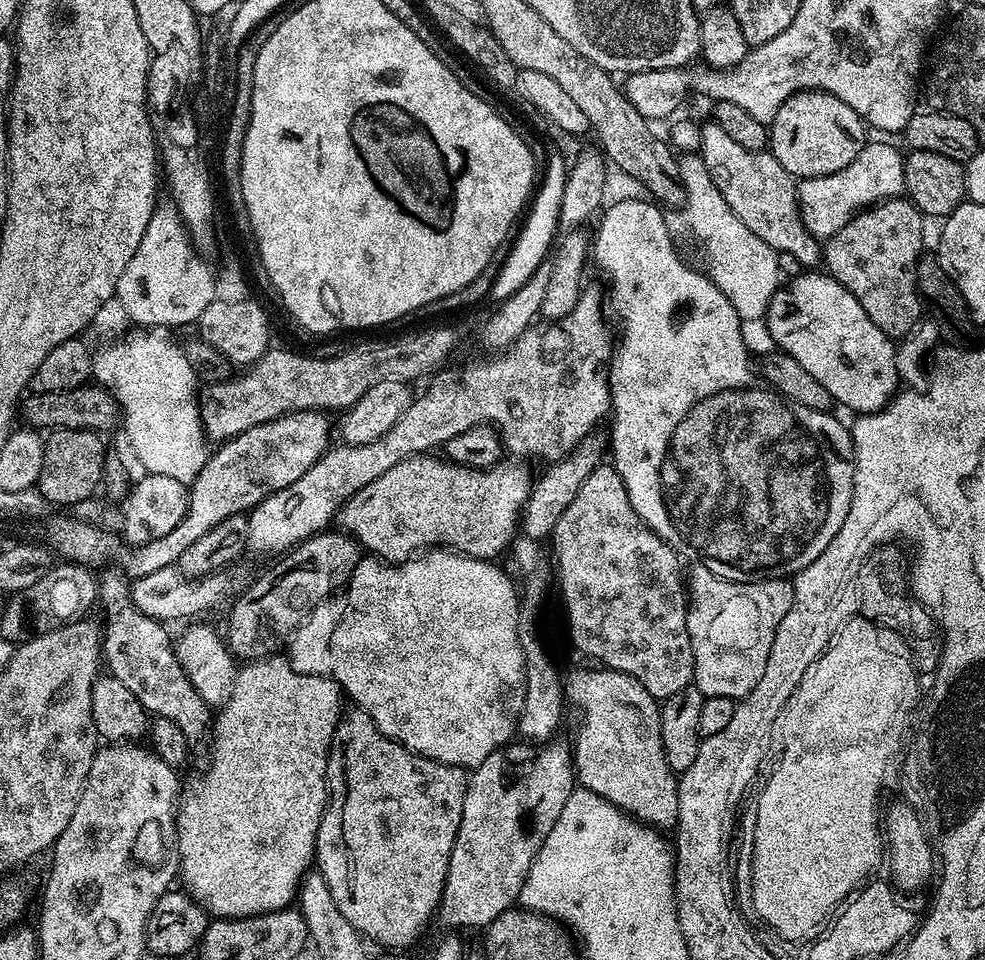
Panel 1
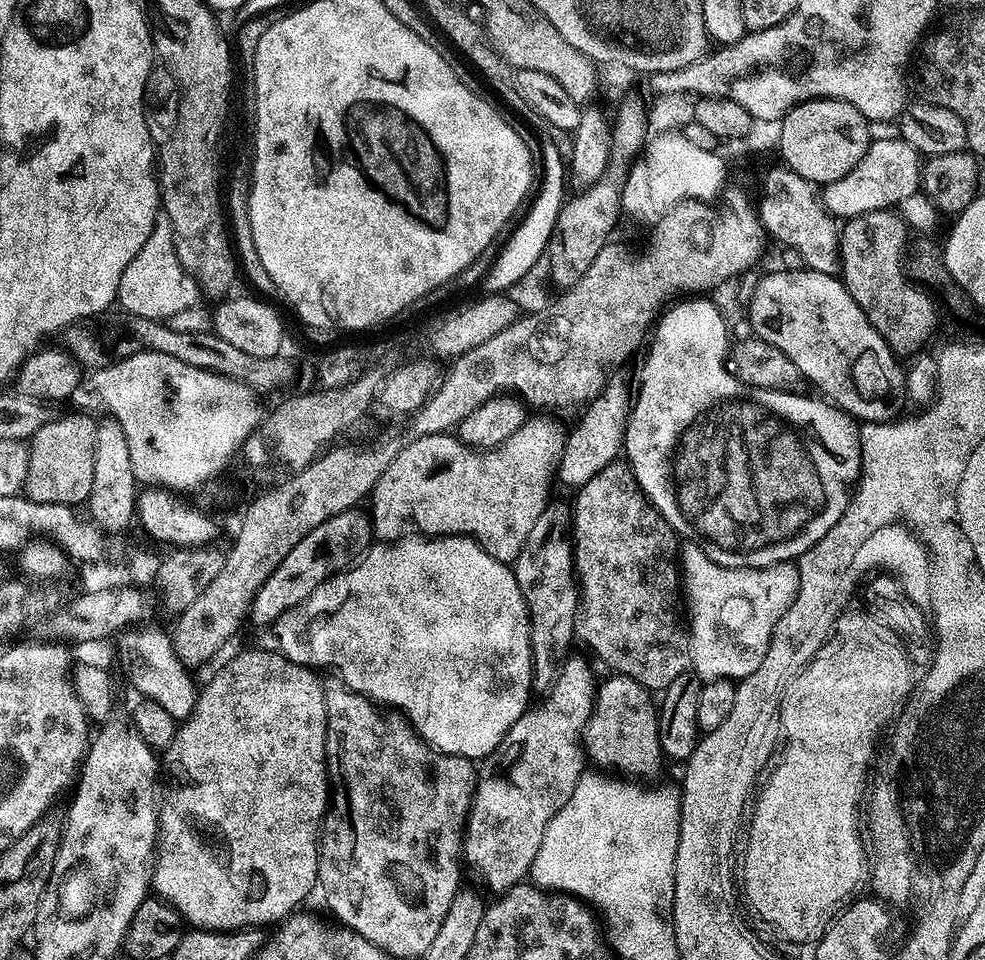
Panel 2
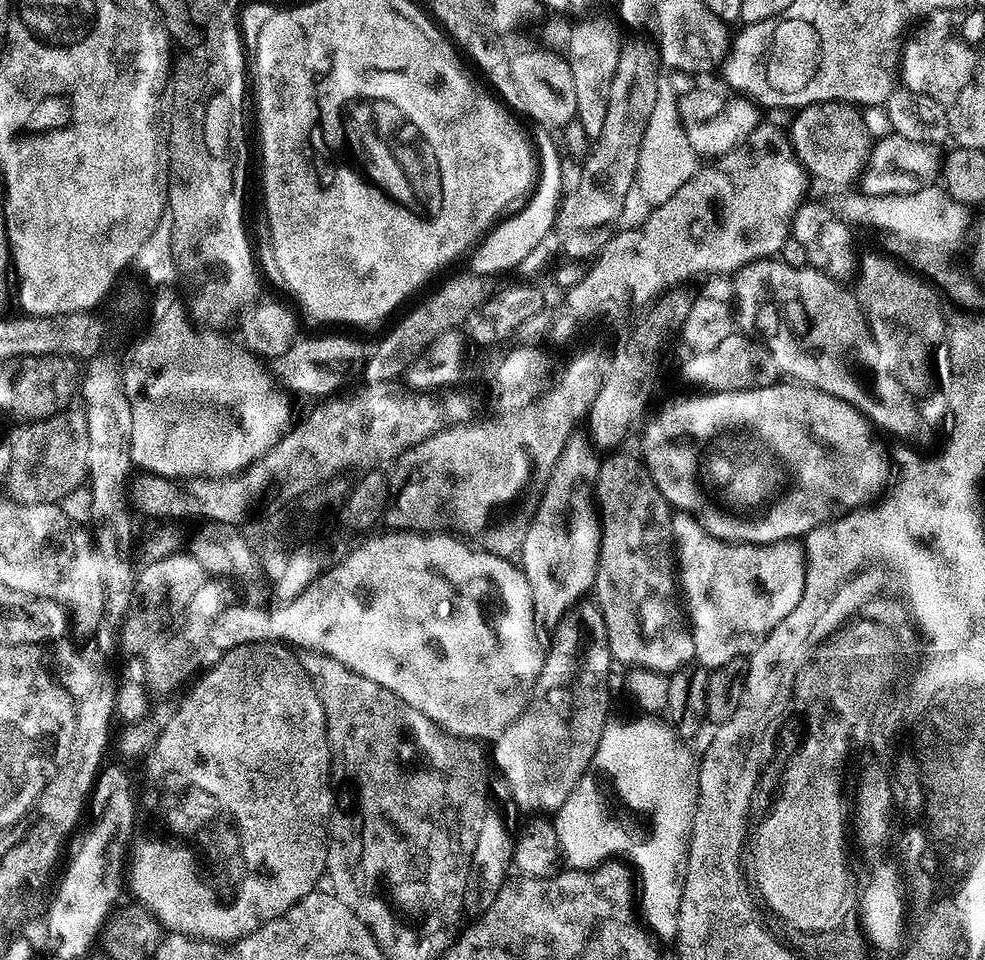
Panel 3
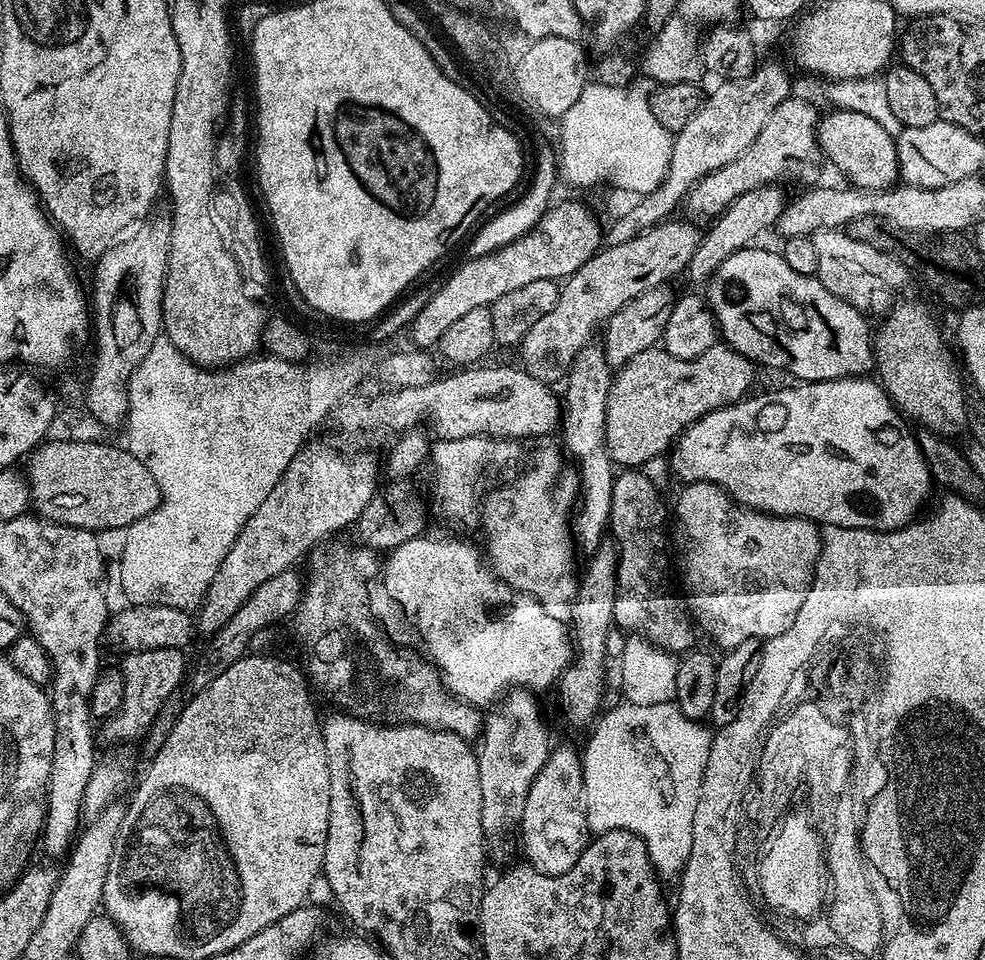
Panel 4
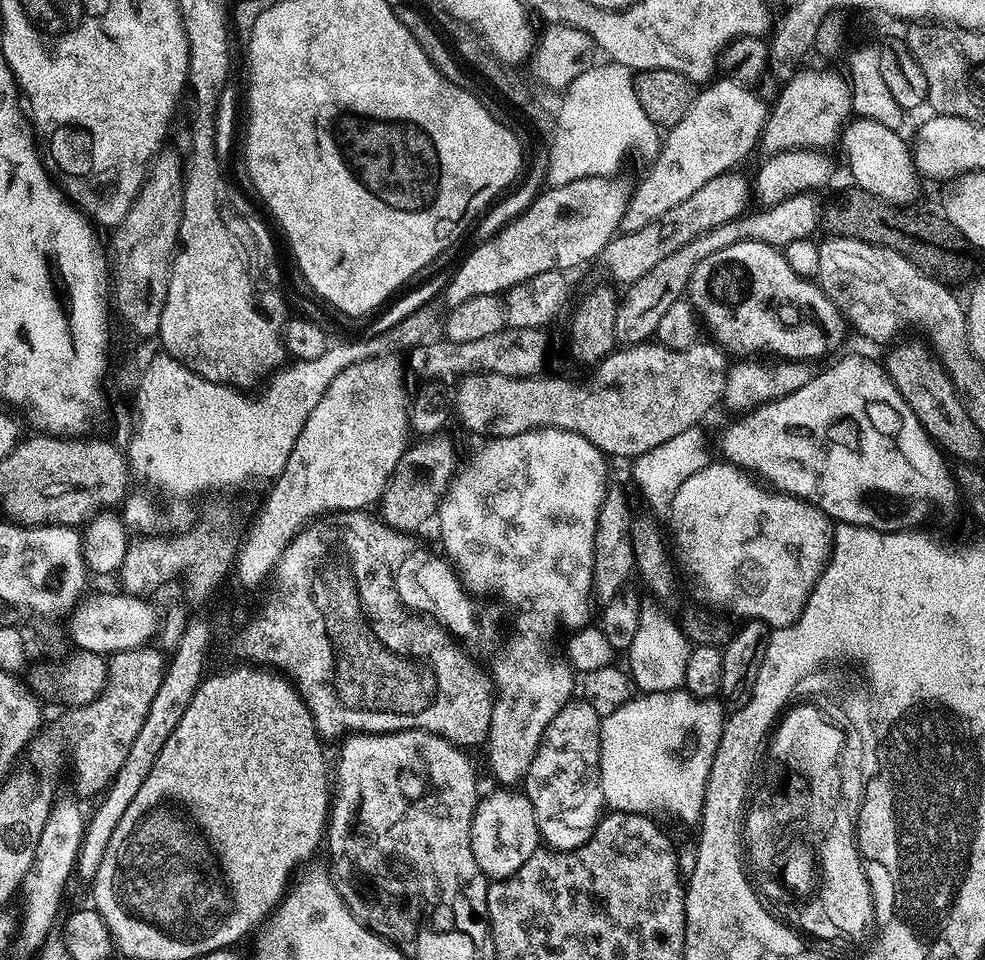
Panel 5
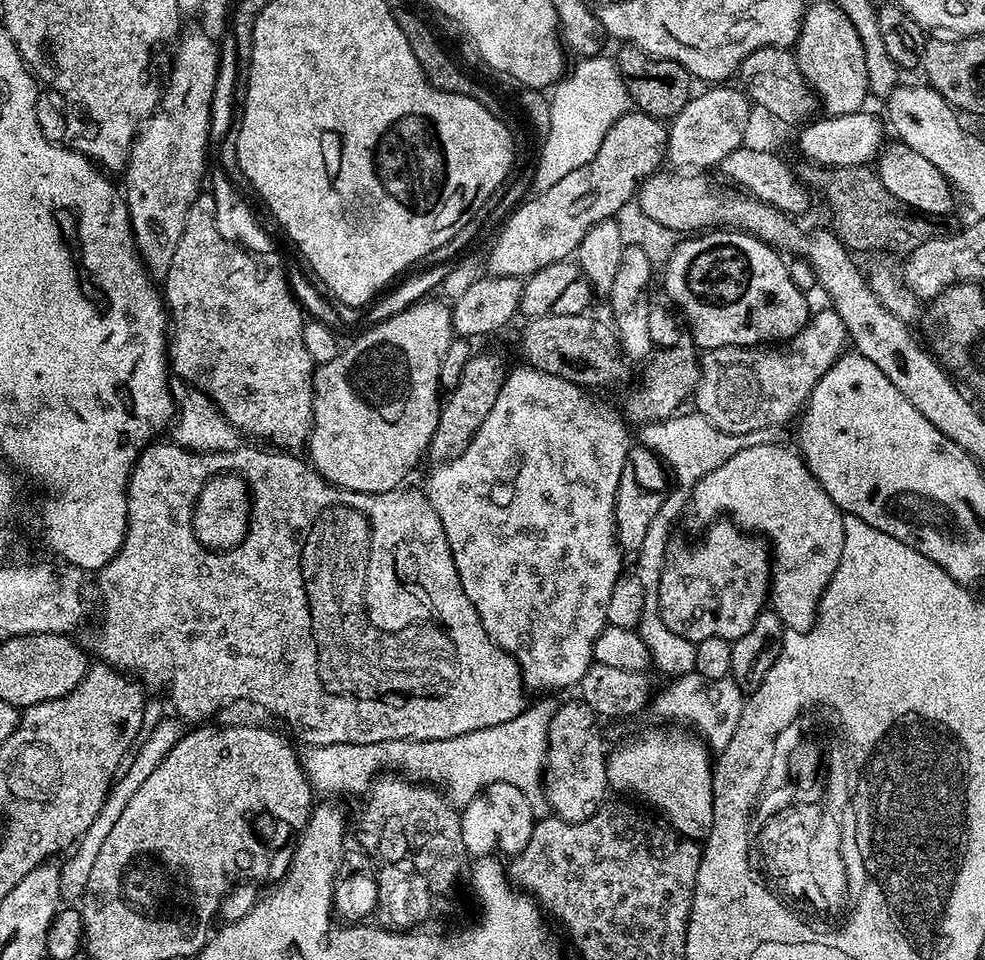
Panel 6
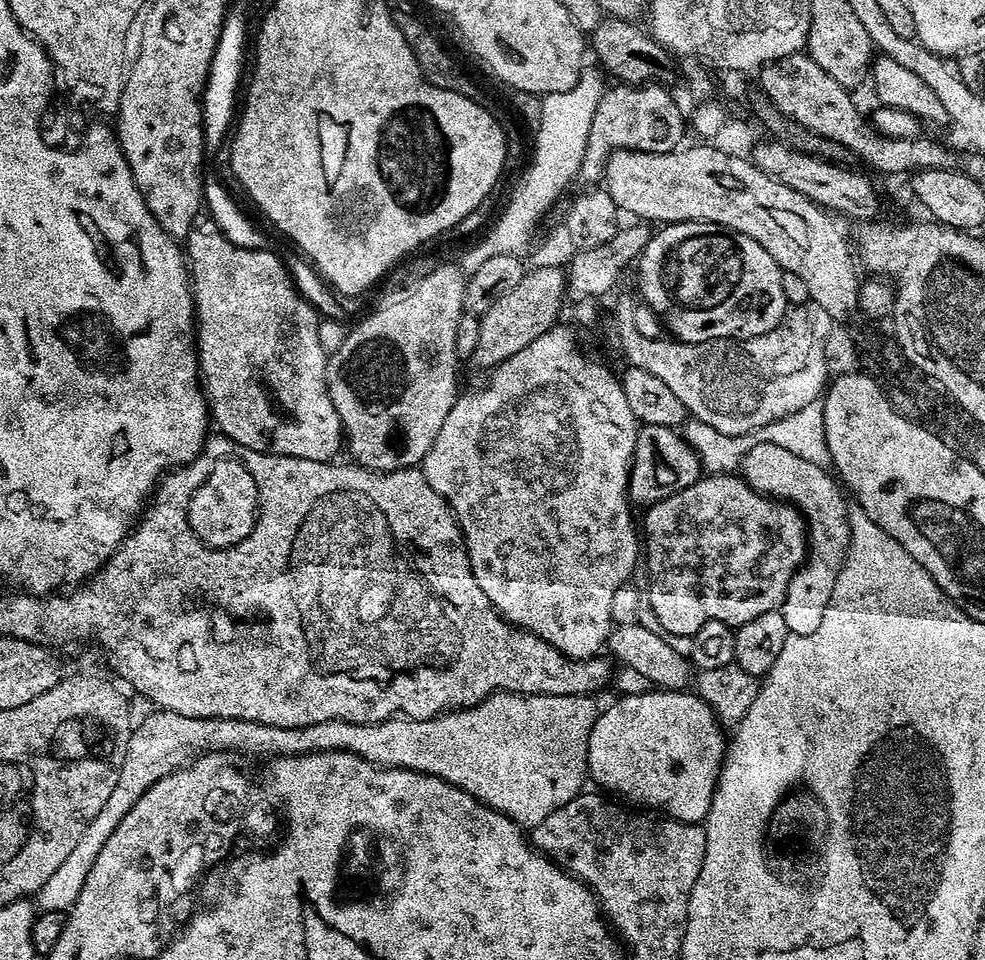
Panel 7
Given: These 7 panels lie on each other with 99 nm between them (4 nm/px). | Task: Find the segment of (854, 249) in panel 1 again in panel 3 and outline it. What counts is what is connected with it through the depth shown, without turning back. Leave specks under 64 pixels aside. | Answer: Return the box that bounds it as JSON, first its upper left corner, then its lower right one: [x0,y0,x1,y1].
[854,255,946,398]

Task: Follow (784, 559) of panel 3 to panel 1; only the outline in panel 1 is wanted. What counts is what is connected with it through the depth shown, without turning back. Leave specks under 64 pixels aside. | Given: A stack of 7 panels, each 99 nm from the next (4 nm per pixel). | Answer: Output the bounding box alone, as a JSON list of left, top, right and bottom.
[686,563,792,702]

